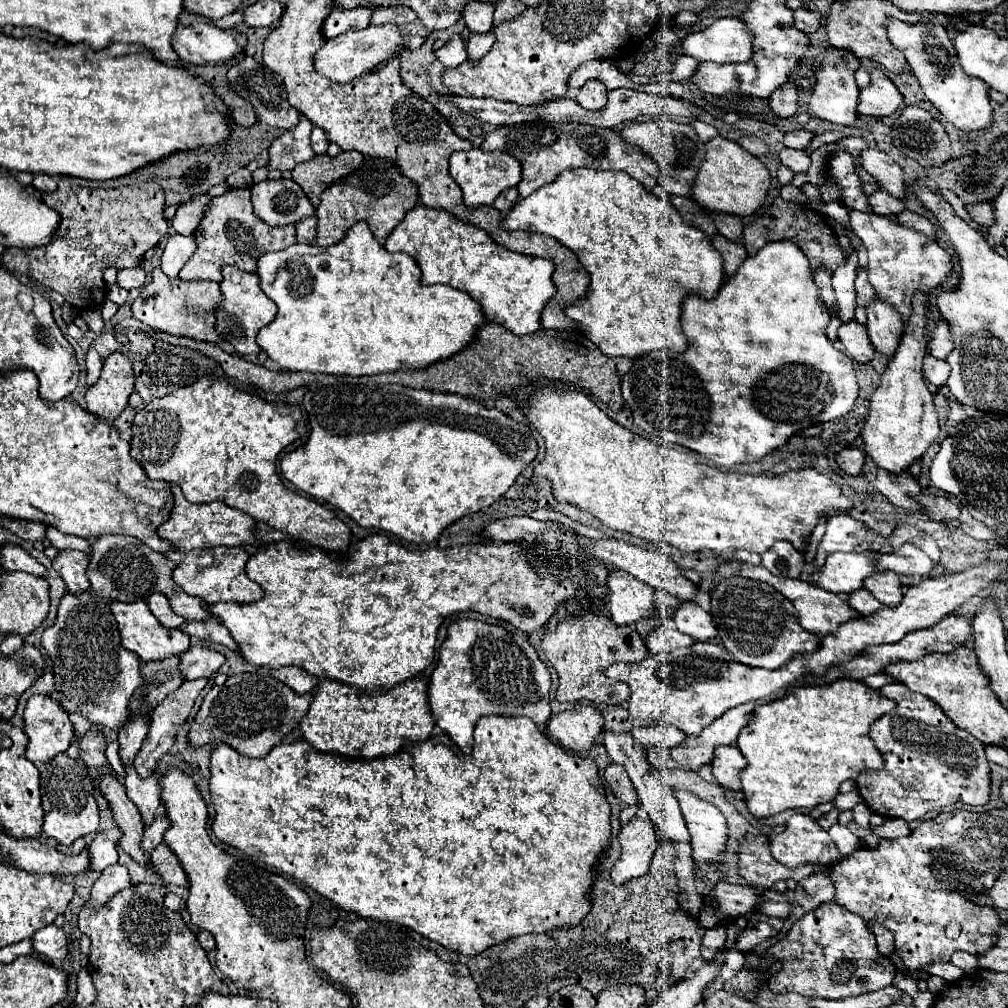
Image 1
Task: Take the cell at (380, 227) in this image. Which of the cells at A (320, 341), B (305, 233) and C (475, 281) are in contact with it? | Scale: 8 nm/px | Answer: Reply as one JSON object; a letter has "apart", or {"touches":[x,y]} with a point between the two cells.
{"A":{"touches":[347,232]},"B":{"touches":[315,228]},"C":{"touches":[401,220]}}

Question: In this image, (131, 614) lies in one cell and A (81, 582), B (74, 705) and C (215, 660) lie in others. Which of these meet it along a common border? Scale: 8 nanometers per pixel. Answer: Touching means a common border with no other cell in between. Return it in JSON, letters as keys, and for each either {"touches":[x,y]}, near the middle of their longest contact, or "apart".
{"A":"apart","B":{"touches":[120,635]},"C":{"touches":[187,650]}}

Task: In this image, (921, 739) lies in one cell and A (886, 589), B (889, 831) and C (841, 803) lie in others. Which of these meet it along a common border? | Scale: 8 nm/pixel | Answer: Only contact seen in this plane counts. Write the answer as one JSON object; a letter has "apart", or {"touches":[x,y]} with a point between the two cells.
{"A":"apart","B":{"touches":[896,818]},"C":{"touches":[859,794]}}

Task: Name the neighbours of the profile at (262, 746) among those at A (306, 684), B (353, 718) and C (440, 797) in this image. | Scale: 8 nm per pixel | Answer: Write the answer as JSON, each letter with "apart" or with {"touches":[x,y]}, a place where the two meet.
{"A":{"touches":[288,685]},"B":{"touches":[308,709]},"C":{"touches":[247,755]}}

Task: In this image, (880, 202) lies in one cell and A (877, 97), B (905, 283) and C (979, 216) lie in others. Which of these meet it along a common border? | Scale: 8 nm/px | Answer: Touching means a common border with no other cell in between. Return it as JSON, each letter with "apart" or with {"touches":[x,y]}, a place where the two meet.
{"A":"apart","B":{"touches":[883,215]},"C":"apart"}

